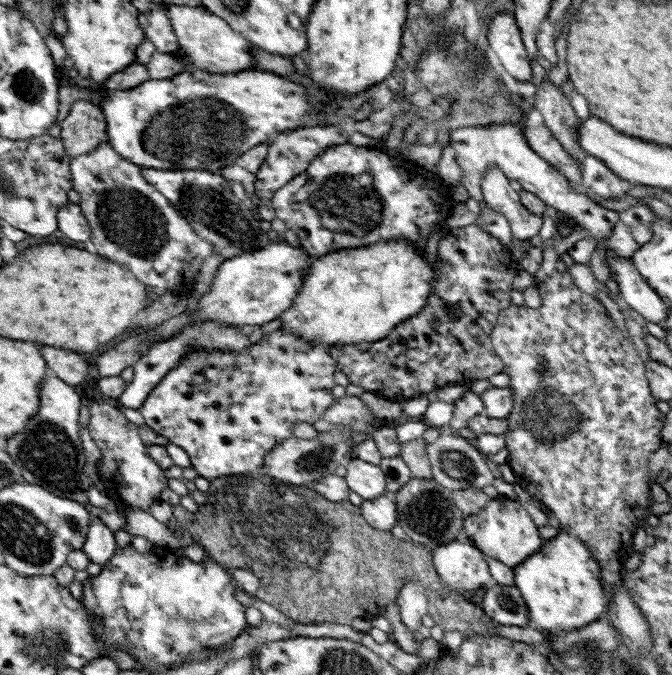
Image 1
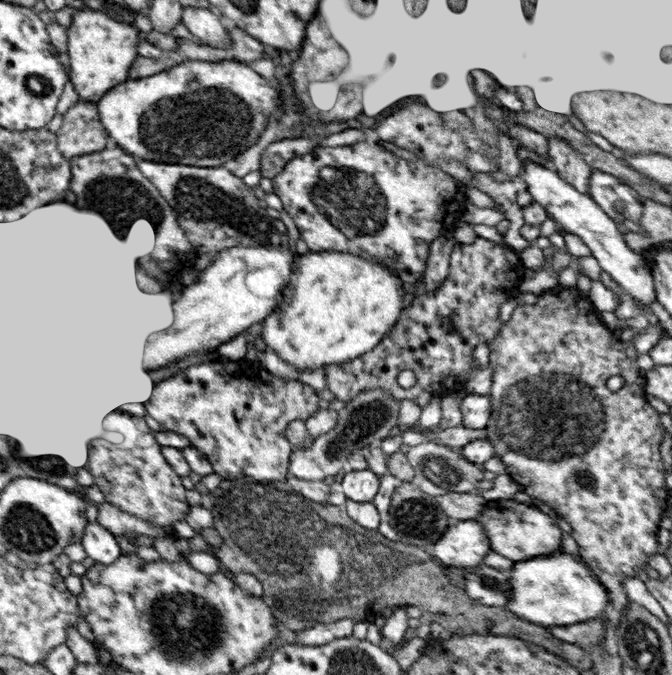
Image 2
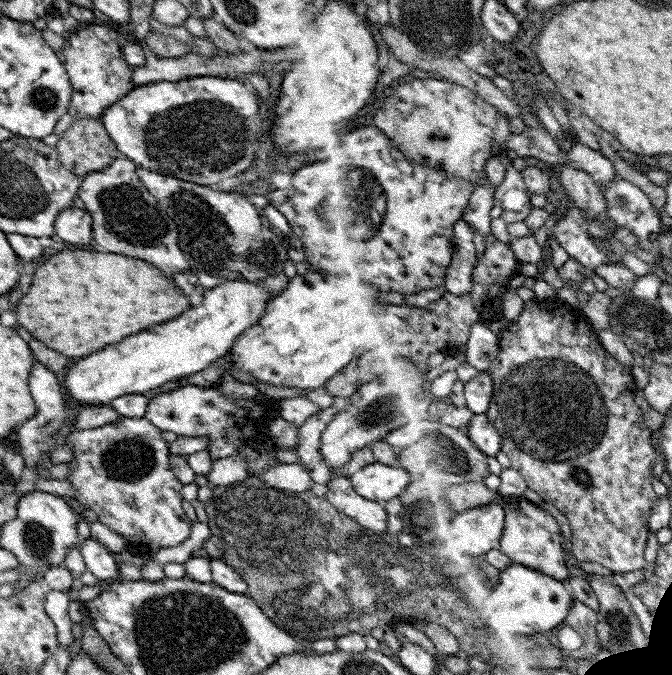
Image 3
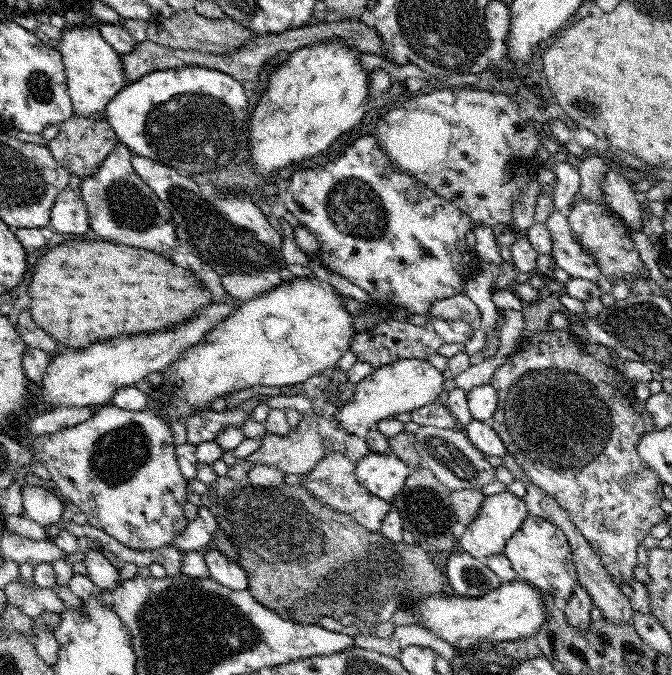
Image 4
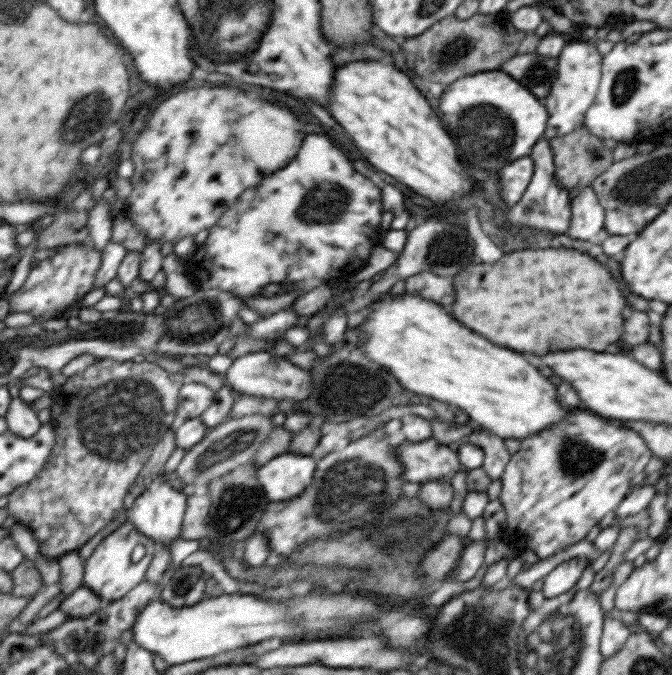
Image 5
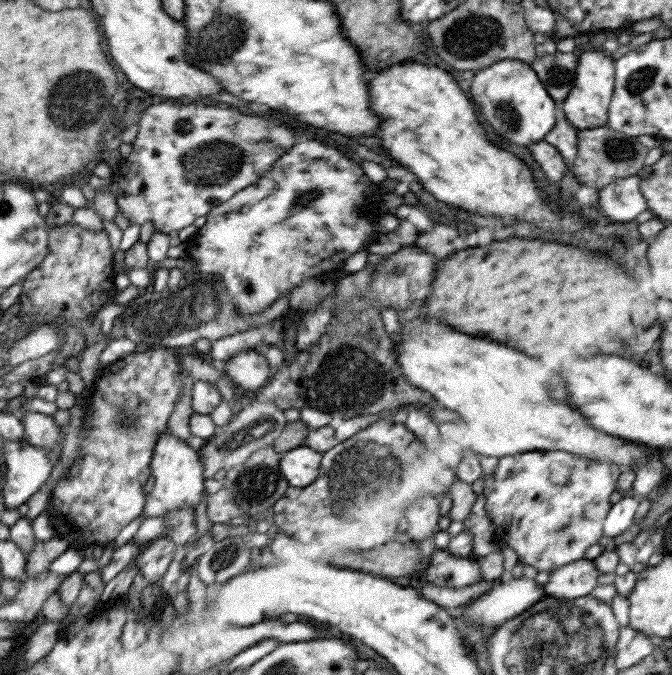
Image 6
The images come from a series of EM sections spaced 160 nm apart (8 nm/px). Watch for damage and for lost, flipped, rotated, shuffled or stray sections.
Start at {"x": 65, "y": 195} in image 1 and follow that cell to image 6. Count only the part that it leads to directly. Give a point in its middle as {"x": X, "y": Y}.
{"x": 671, "y": 188}

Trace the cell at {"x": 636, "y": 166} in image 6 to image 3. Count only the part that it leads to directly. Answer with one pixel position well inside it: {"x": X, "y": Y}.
{"x": 86, "y": 148}

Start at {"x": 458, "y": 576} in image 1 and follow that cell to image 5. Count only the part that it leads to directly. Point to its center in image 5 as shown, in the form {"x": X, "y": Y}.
{"x": 158, "y": 511}

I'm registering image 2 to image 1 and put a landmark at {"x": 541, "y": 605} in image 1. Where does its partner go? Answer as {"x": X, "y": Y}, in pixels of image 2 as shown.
{"x": 548, "y": 595}

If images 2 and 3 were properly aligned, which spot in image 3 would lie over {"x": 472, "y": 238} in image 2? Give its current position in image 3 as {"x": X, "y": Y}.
{"x": 472, "y": 230}

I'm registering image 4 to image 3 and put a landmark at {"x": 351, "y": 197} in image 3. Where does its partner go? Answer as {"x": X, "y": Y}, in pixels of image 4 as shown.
{"x": 356, "y": 204}

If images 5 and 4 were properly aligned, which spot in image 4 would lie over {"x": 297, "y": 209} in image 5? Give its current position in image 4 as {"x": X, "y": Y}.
{"x": 387, "y": 220}

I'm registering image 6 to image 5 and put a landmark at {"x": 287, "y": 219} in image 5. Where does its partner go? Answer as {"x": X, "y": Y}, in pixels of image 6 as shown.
{"x": 277, "y": 208}

